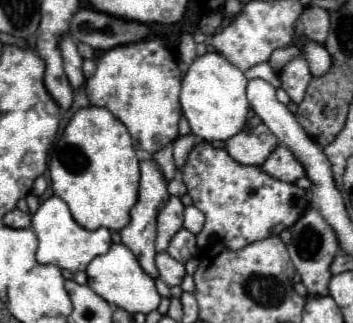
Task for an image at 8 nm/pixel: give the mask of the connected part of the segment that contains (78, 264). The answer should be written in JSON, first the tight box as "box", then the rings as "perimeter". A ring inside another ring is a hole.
{"box":[32,195,110,273],"perimeter":[[[52,195],[48,197],[40,207],[38,211],[32,215],[32,229],[38,237],[38,251],[36,251],[36,261],[38,263],[52,263],[60,269],[68,269],[72,273],[76,271],[84,271],[88,267],[88,263],[98,257],[98,255],[104,255],[108,249],[110,249],[110,231],[100,227],[96,231],[88,231],[84,227],[80,227],[74,217],[70,215],[70,209],[68,205]]]}

